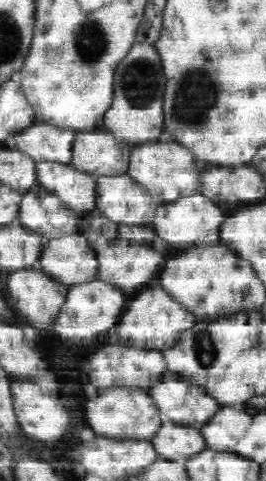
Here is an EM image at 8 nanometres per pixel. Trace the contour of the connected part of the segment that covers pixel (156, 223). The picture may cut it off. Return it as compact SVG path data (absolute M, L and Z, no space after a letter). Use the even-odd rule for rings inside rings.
M195 192L177 201L161 203L155 212L152 226L155 227L155 233L167 243L191 243L199 241L199 237L205 237L207 233L219 231L227 213L219 209L214 200Z

